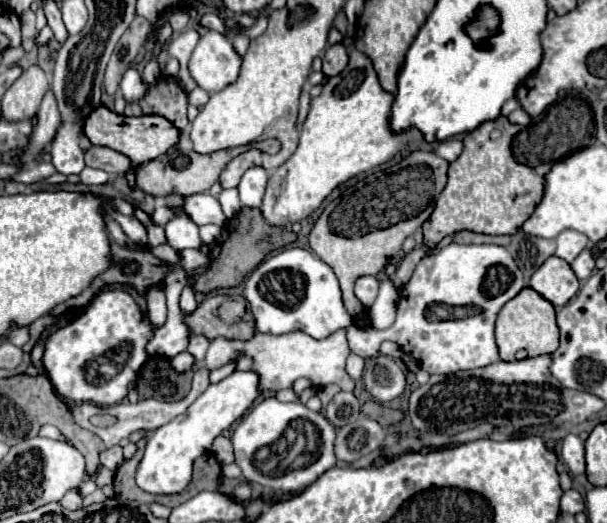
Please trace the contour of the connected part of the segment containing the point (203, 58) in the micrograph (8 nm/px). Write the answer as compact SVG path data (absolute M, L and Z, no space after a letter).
M209 30L207 35L203 35L199 39L199 43L193 49L191 59L189 59L191 77L207 93L217 93L217 91L225 89L227 85L231 85L239 77L239 67L241 67L241 57L235 53L231 41L225 35L221 35L221 33L215 30Z

